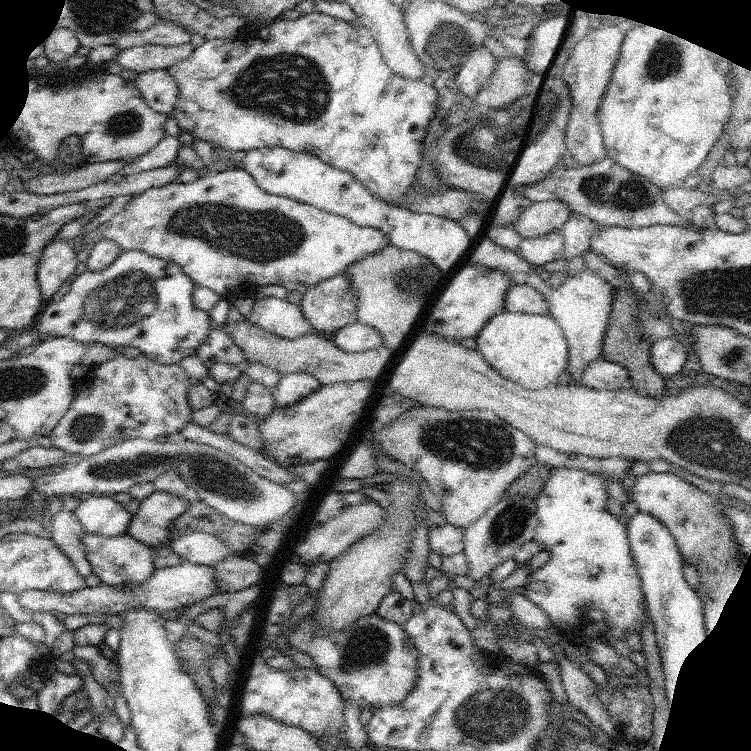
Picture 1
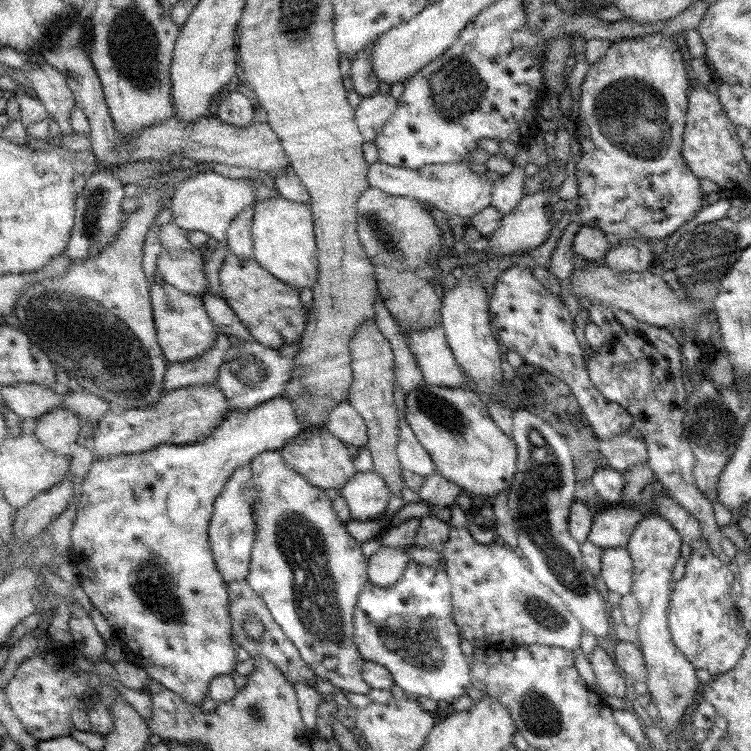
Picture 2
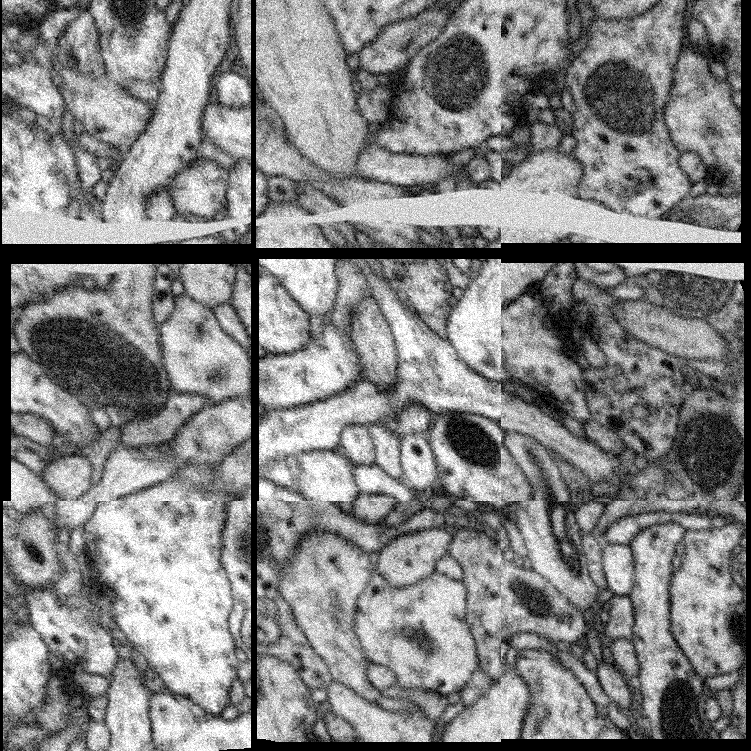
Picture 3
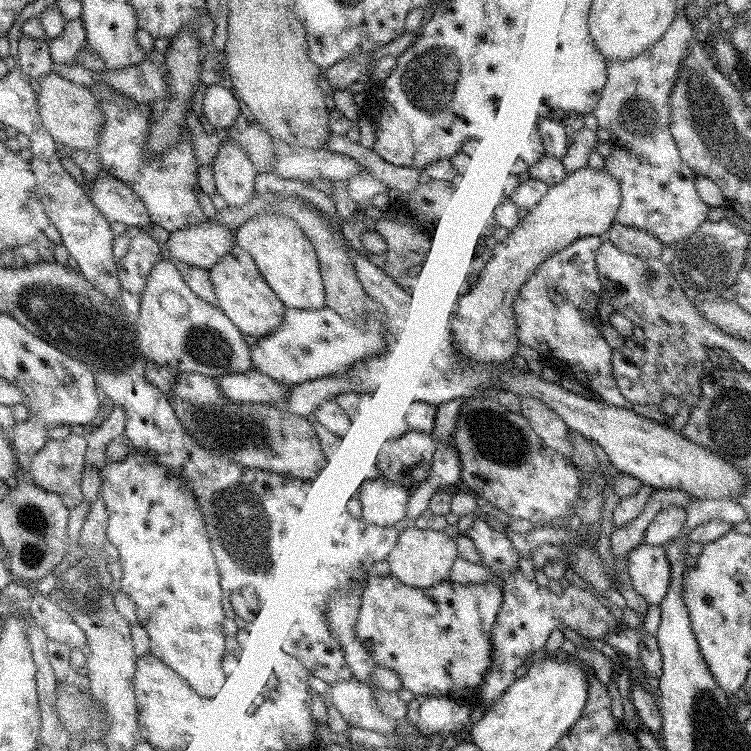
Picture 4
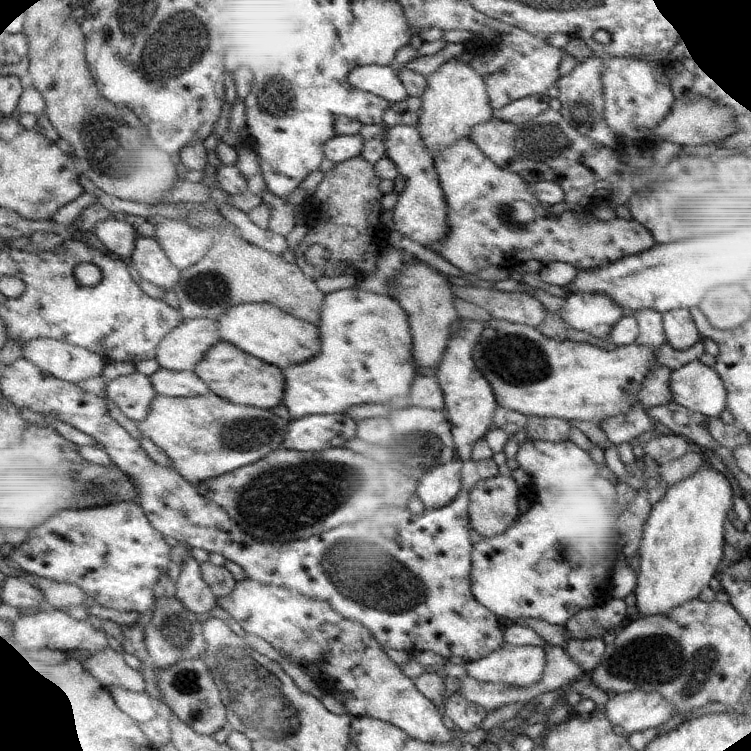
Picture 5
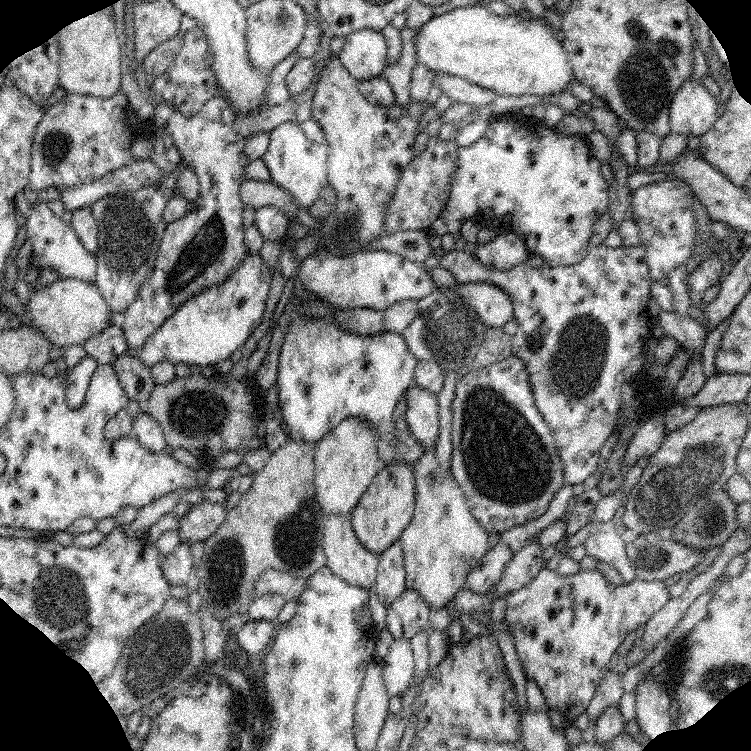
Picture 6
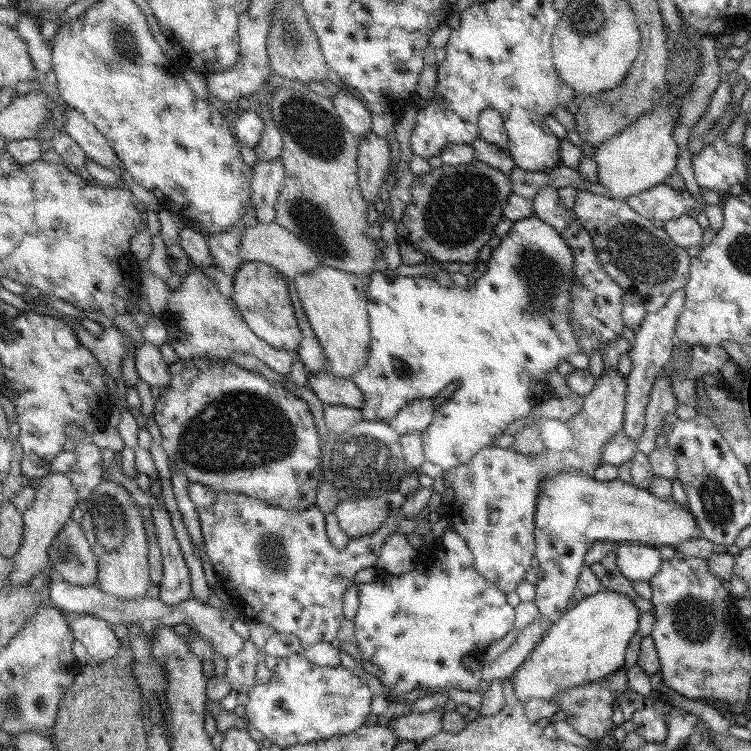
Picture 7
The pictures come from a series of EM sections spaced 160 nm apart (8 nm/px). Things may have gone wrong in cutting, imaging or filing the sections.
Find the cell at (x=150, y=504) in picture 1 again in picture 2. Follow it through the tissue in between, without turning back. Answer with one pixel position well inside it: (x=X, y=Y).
(x=610, y=530)

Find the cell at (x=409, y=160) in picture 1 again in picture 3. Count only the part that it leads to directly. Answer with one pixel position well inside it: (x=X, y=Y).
(x=156, y=538)

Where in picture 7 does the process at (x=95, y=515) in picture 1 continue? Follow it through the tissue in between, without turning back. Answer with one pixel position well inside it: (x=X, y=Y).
(x=637, y=561)

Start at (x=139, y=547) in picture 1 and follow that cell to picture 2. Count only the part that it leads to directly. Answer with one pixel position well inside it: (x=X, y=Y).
(x=653, y=545)

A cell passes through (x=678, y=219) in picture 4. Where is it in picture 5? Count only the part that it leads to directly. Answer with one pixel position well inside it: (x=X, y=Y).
(x=514, y=64)

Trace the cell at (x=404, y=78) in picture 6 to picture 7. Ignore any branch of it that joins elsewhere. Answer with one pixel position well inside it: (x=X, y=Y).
(x=611, y=579)

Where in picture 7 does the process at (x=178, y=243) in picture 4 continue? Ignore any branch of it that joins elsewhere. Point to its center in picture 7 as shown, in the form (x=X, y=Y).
(x=268, y=243)

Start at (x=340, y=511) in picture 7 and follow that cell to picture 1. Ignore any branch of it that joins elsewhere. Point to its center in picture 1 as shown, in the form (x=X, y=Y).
(x=284, y=318)

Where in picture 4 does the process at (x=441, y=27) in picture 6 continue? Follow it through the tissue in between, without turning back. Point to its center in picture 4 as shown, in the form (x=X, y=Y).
(x=536, y=713)

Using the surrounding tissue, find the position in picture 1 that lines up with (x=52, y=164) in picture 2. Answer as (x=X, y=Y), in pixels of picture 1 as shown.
(x=689, y=162)

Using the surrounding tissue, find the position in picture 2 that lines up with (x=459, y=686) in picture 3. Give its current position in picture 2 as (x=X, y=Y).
(x=453, y=684)

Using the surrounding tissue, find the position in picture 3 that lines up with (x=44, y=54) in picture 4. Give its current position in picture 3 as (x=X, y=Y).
(x=56, y=39)

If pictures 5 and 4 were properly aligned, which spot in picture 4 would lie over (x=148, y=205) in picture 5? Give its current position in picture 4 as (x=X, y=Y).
(x=266, y=102)

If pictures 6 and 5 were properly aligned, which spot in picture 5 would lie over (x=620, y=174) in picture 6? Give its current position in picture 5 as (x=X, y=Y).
(x=560, y=633)

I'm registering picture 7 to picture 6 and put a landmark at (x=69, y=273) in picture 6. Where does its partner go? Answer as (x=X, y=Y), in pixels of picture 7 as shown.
(x=642, y=193)

